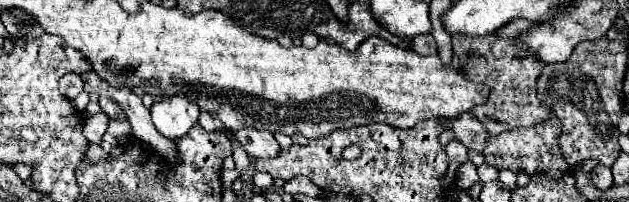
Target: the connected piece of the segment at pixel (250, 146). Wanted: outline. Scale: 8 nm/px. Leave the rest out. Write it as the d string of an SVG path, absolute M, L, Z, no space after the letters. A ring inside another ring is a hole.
M244 127L244 129L238 129L234 135L250 157L266 159L266 157L276 157L276 153L280 151L280 145L276 143L276 139L270 131Z

